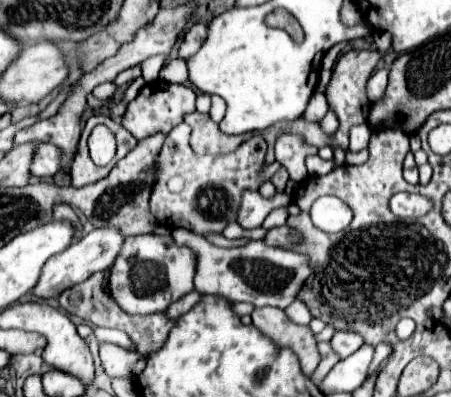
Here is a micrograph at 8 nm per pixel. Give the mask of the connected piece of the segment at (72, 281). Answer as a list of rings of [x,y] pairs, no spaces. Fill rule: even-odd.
[[[108,227],[106,229],[94,229],[92,233],[84,235],[80,239],[80,243],[72,243],[68,249],[64,249],[62,253],[58,253],[58,255],[54,255],[54,257],[48,259],[48,263],[44,265],[44,269],[40,273],[38,283],[32,289],[32,295],[38,297],[38,299],[42,299],[42,301],[54,299],[64,289],[70,289],[72,285],[78,285],[80,281],[88,279],[92,273],[104,271],[104,269],[112,267],[118,251],[122,247],[122,241],[124,241],[124,237],[116,229],[108,229]]]

